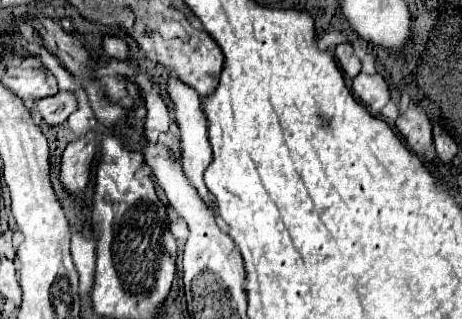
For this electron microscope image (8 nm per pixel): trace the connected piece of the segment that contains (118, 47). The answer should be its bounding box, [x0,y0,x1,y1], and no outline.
[102,34,130,60]

